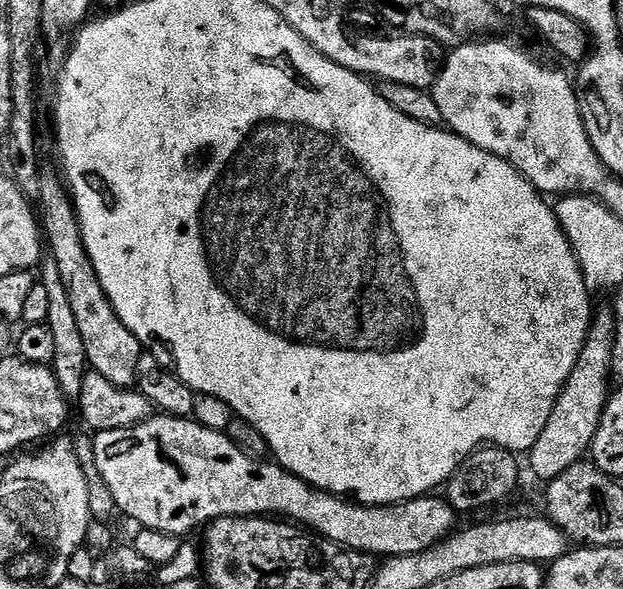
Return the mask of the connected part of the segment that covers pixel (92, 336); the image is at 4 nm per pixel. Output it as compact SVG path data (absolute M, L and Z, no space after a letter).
M48 171L43 176L42 195L38 203L44 209L44 215L42 211L44 231L49 248L51 245L53 251L56 252L54 261L60 266L62 275L66 277L74 313L86 341L91 368L116 385L135 386L138 374L141 372L140 349L142 349L142 342L120 320L120 316L116 314L112 305L112 300L104 293L104 287L96 274L96 268L92 265L91 256L84 242L77 208L63 180L61 178L59 180Z

